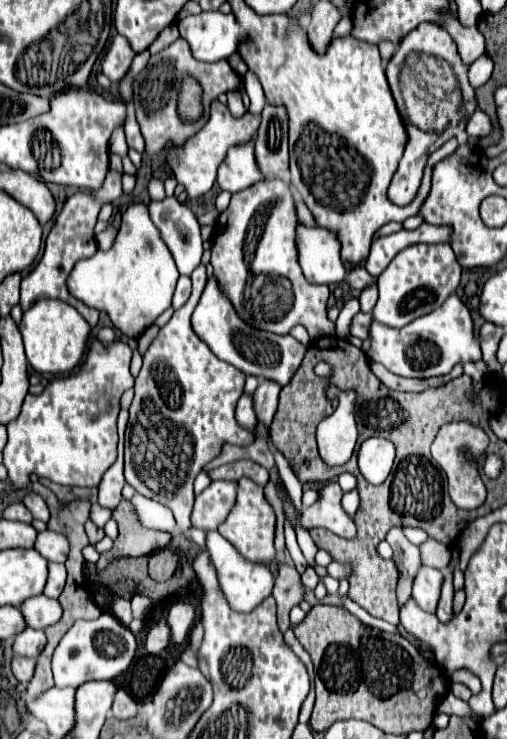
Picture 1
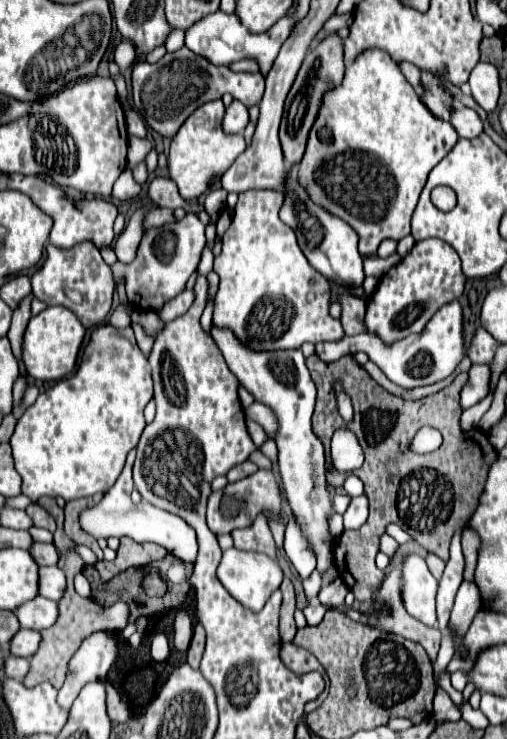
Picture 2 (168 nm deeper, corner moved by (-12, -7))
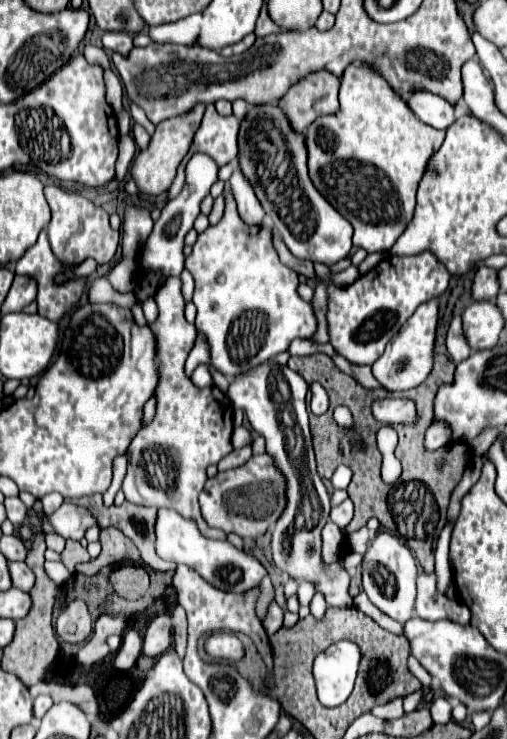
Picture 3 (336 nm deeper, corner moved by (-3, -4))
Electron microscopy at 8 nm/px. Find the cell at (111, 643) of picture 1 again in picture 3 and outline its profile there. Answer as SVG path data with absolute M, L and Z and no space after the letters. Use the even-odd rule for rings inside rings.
M37 696L37 698L35 698L35 702L33 702L35 722L39 722L39 720L45 716L45 712L51 708L51 706L53 706L53 700L51 700L49 696Z

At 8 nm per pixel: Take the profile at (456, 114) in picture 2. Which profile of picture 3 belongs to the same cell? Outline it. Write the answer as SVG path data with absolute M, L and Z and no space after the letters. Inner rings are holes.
M417 90L407 98L407 102L409 102L411 110L415 112L415 116L433 128L447 130L455 122L453 104L449 104L445 98L441 98L437 94Z

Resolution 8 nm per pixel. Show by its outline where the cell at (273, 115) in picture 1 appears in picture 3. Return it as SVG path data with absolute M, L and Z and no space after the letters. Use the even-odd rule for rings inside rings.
M315 70L295 82L277 106L287 116L291 128L303 134L317 116L337 110L337 92L339 78L327 70Z

